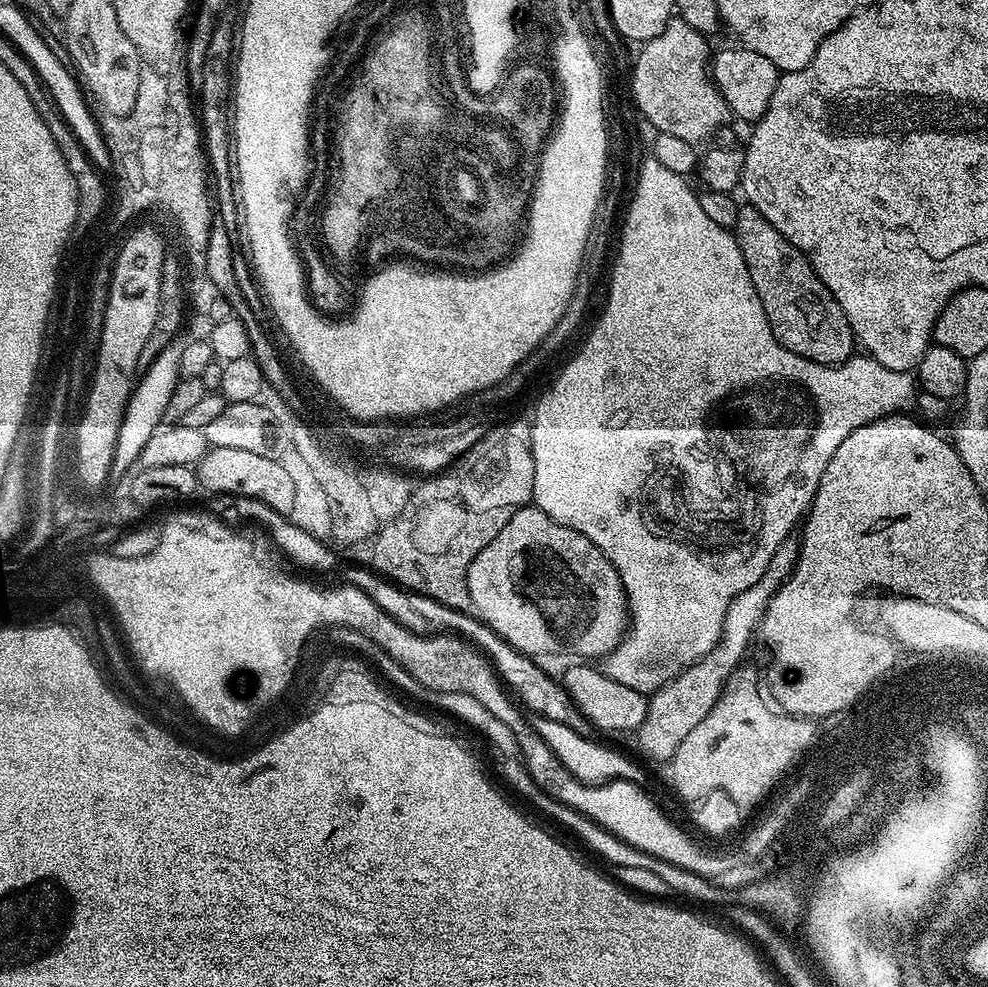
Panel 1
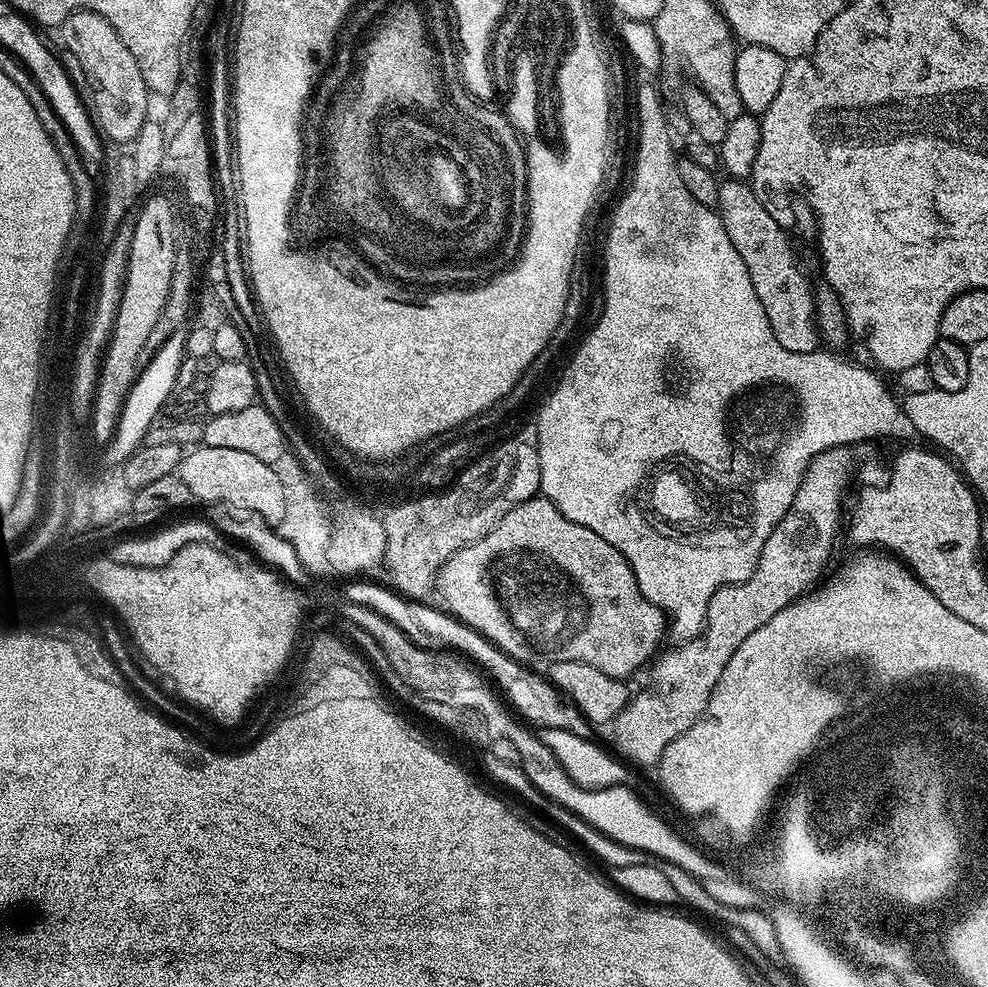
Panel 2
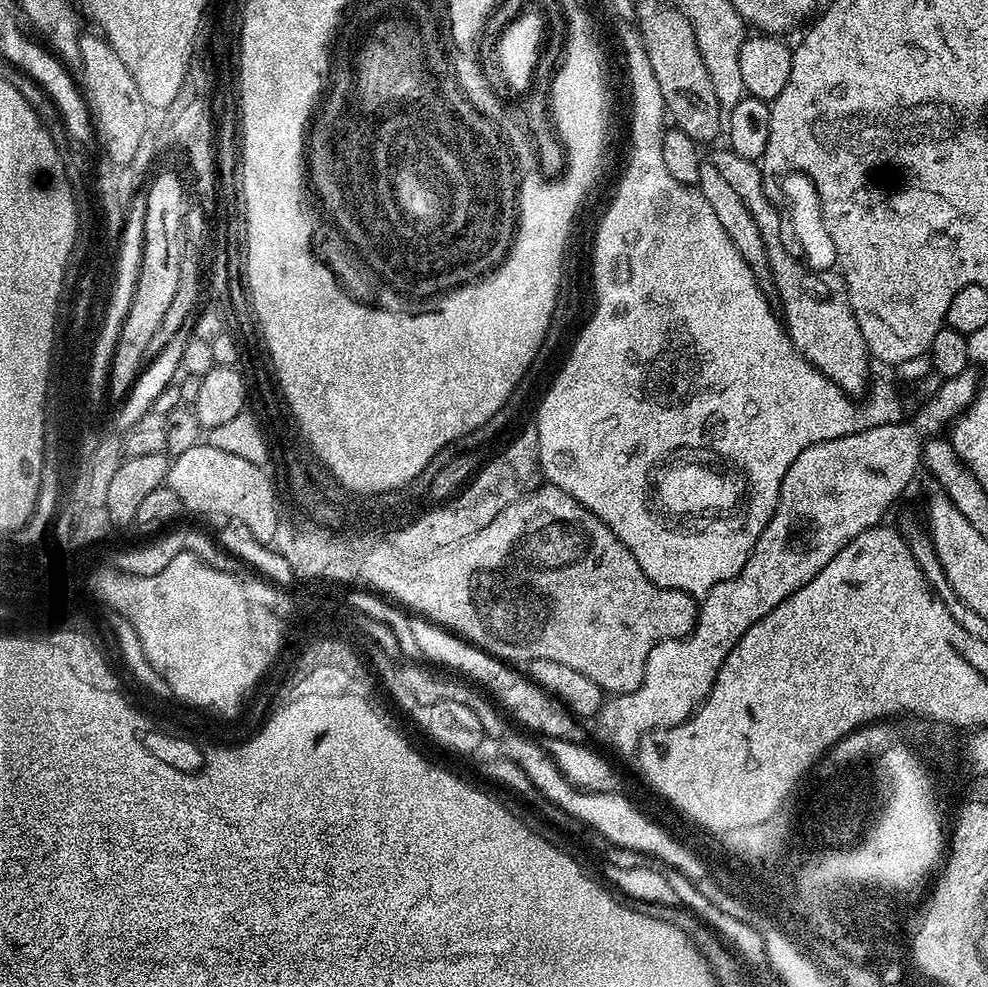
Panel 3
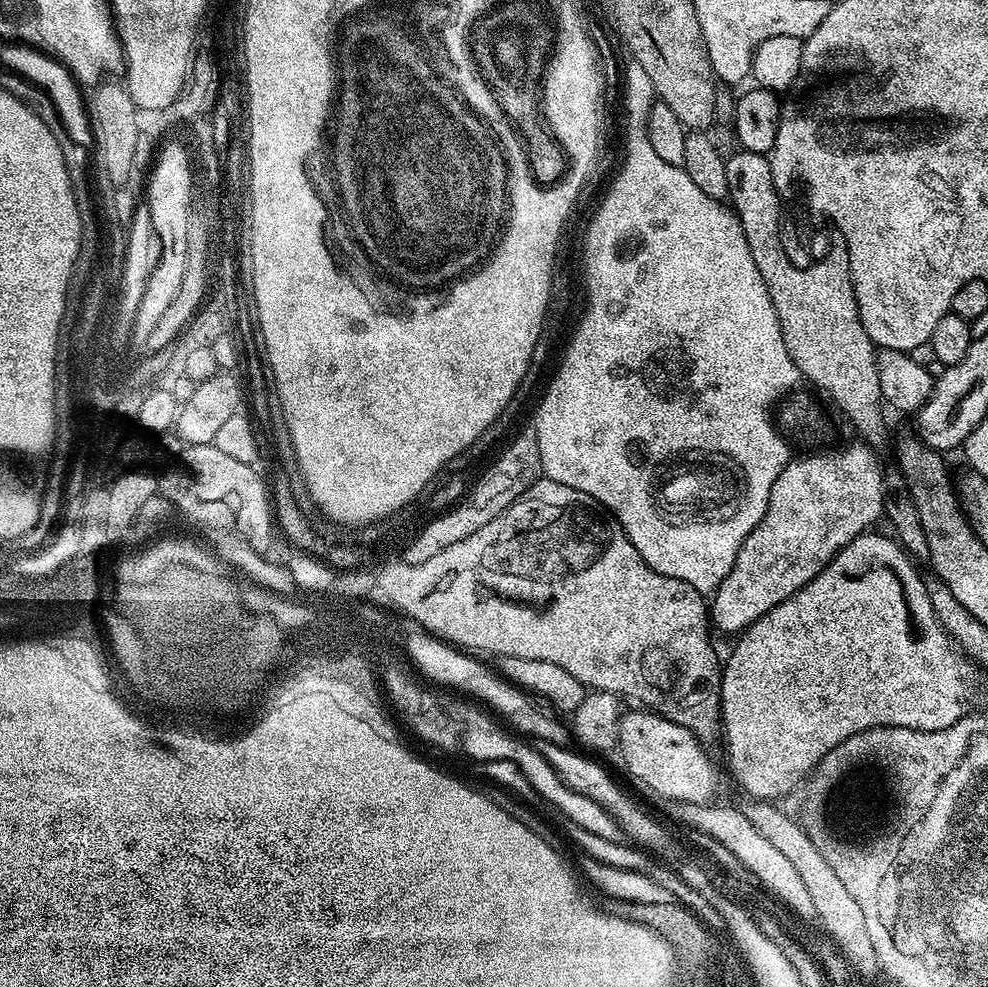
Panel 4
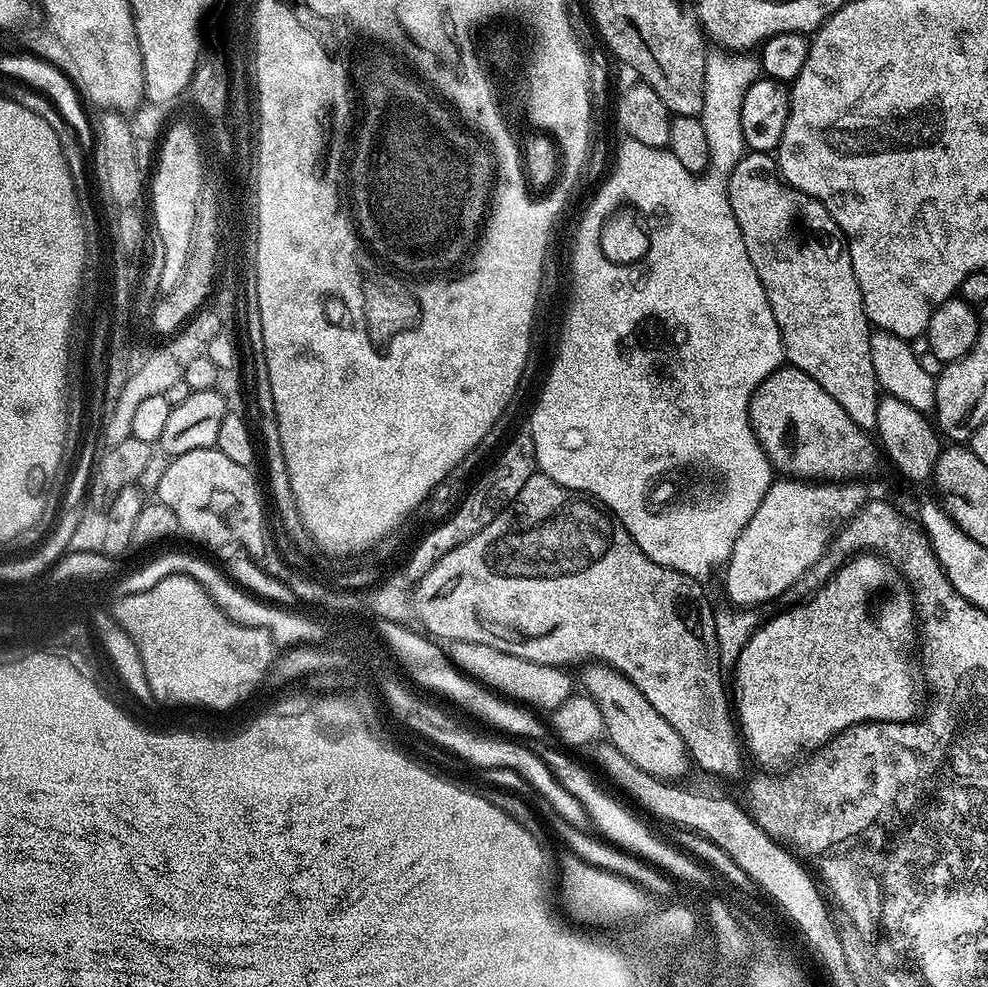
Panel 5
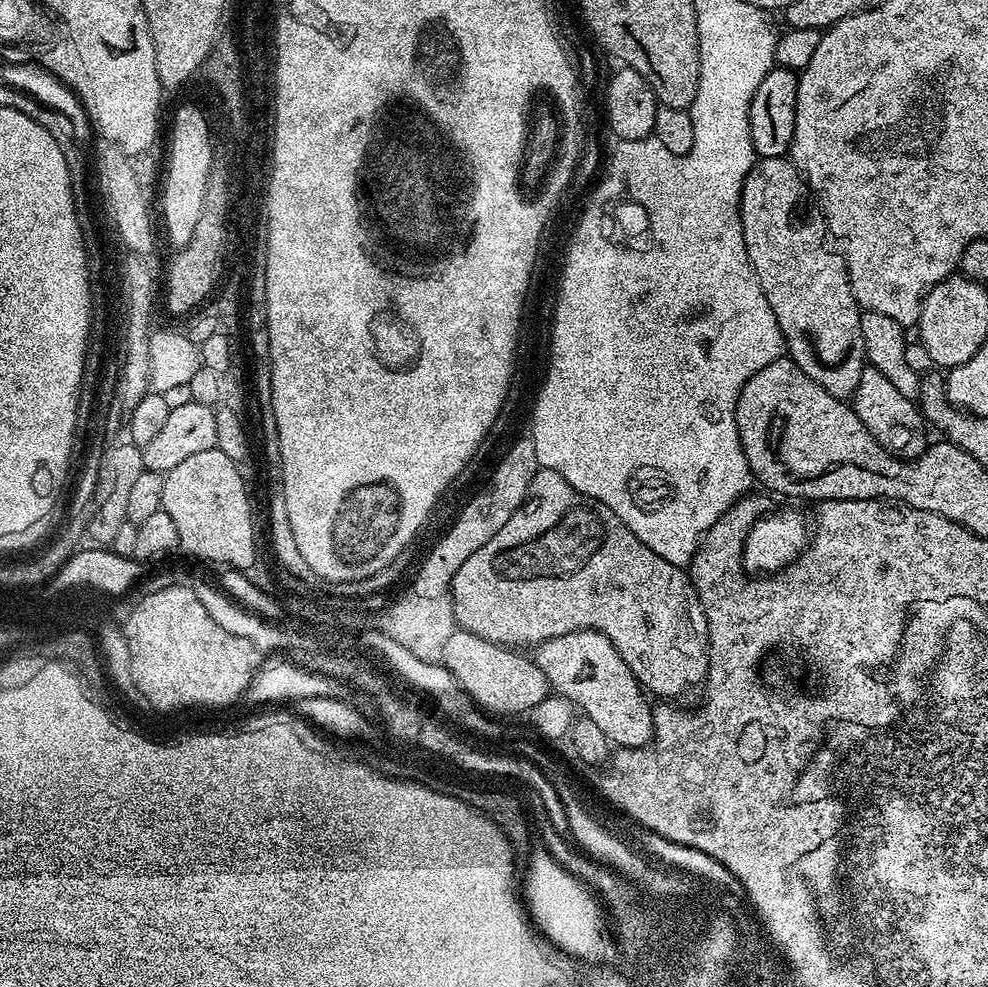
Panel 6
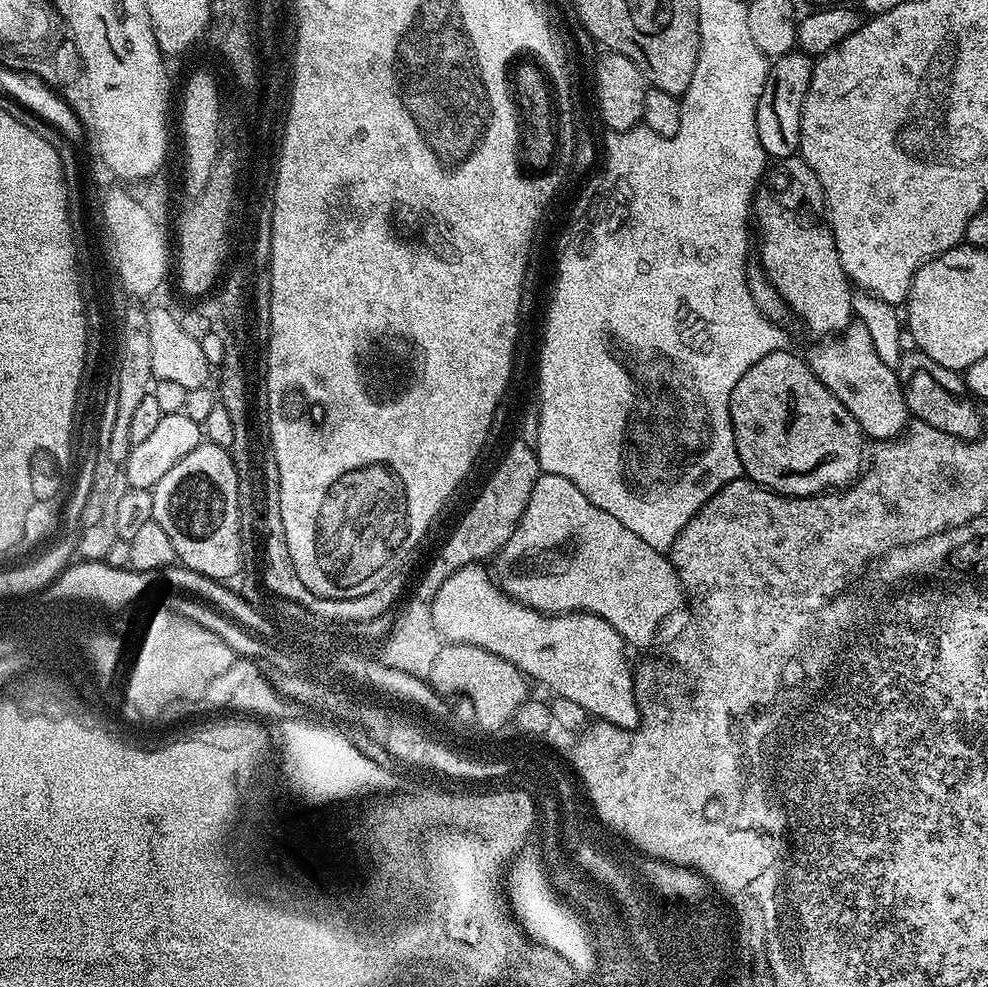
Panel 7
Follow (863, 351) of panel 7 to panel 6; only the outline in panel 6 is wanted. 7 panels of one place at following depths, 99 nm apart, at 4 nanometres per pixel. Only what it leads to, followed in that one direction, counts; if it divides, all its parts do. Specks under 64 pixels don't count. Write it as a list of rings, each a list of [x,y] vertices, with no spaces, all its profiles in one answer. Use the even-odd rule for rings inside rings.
[[[865,367],[862,378],[858,382],[858,390],[850,397],[850,406],[858,414],[862,426],[870,430],[870,434],[890,455],[900,460],[917,460],[930,443],[930,437],[924,433],[926,421],[917,401],[901,393],[878,370]]]

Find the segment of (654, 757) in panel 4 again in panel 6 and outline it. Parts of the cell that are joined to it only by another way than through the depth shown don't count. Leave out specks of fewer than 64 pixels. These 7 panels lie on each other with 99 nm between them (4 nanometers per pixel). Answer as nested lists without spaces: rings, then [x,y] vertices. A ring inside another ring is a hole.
[[[582,630],[550,638],[535,645],[534,659],[538,670],[546,674],[549,689],[557,696],[565,696],[583,715],[588,716],[613,745],[621,748],[643,748],[652,741],[653,705],[644,701],[646,696],[640,683],[634,678],[630,666],[622,662],[622,654],[614,650],[614,642],[610,642],[606,634],[594,630]]]

